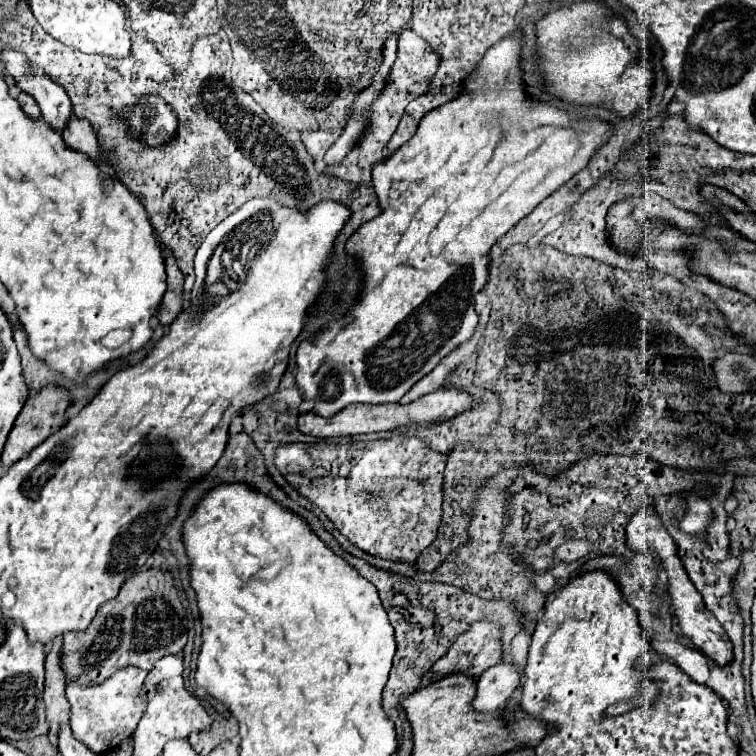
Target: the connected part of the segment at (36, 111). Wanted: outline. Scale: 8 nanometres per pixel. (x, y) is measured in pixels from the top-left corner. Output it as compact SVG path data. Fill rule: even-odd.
M22 92L22 94L18 96L18 102L20 102L24 114L28 114L28 118L32 118L32 120L38 120L38 118L40 118L40 108L38 108L36 100L34 100L30 94Z

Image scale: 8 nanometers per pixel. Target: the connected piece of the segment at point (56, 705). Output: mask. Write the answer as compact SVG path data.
M54 640L52 650L46 656L46 688L44 688L44 704L46 704L46 720L48 720L48 738L52 746L58 746L58 732L62 724L70 724L70 702L66 700L64 688L64 672L60 668L60 640Z

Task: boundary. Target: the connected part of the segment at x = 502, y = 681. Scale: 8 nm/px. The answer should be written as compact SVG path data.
M496 664L488 668L476 682L476 698L472 702L478 712L494 712L498 710L512 692L520 686L520 674L514 664Z

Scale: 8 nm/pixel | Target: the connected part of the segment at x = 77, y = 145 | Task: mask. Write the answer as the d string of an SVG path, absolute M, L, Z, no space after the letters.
M74 116L74 120L62 132L62 138L70 148L88 154L92 160L100 160L102 148L100 148L98 140L96 140L96 134L94 134L92 126L86 120L80 120L80 118Z

